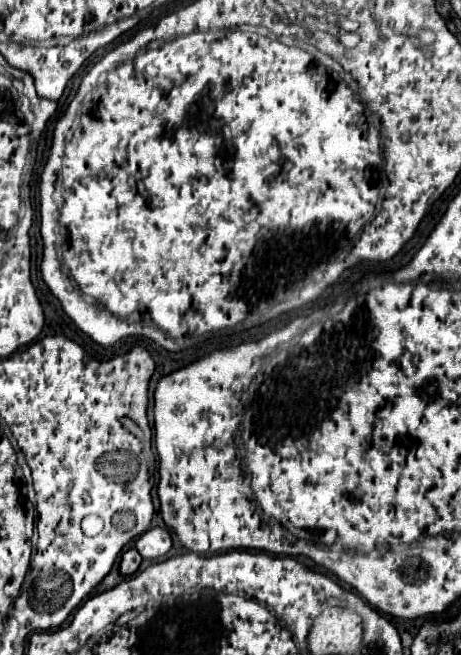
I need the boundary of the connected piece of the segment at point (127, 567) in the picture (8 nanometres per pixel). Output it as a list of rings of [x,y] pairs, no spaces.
[[[137,549],[125,551],[121,557],[121,569],[119,569],[121,575],[133,575],[139,569],[141,561],[143,561],[143,557],[137,553]]]

